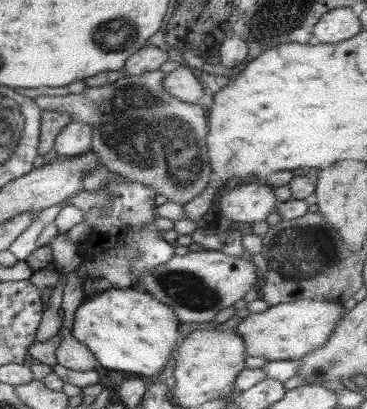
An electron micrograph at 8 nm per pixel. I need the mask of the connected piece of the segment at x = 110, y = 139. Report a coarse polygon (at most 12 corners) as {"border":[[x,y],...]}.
{"border":[[159,69],[33,98],[93,127],[123,179],[185,204],[209,181],[205,114]]}

